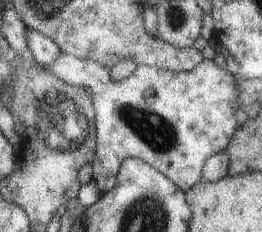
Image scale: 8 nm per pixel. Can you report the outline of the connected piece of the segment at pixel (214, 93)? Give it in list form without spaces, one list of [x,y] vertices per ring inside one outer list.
[[[57,53],[51,65],[39,65],[65,85],[81,86],[91,93],[95,149],[90,161],[92,180],[100,193],[109,191],[116,180],[119,165],[127,158],[137,158],[162,173],[177,189],[187,191],[201,182],[201,167],[207,157],[223,151],[238,124],[234,113],[237,87],[233,74],[210,59],[202,58],[185,72],[135,66],[119,81],[109,77],[109,70],[90,59]]]

